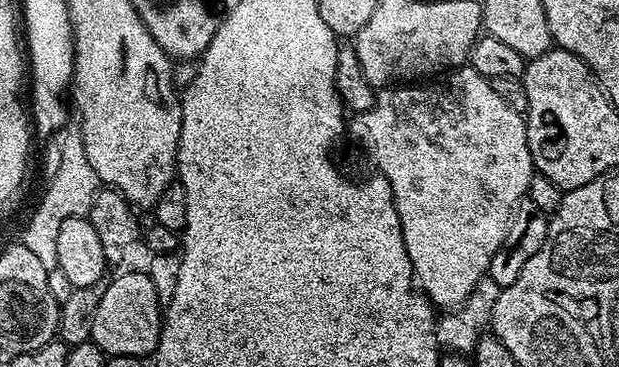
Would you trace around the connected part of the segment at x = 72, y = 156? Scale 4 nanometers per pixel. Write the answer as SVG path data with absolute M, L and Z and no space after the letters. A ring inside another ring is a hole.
M66 123L60 129L57 139L62 147L63 164L60 165L55 184L47 183L47 200L44 200L43 208L39 209L38 216L35 216L34 223L31 224L31 229L27 232L27 244L31 246L31 251L39 256L43 265L48 269L59 267L57 262L57 230L61 230L61 222L65 222L65 218L87 216L101 187L93 166L89 166L89 158L85 158L85 142L81 138L79 123Z

